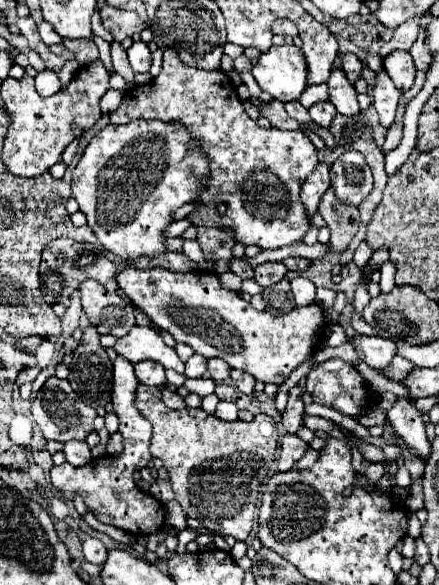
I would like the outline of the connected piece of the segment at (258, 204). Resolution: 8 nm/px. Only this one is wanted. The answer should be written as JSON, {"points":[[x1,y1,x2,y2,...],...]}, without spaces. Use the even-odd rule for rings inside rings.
{"points":[[165,49,161,73,159,73,151,83,147,83,147,85,137,85,137,87,133,87,131,91,127,91,125,97,123,97,121,107,119,107,117,111,109,113,111,123,129,123,129,121,141,119,141,117,143,117,143,119,161,119,161,121,165,121,165,123,181,123,181,125,191,133,191,139,203,149,203,153,205,153,207,159,209,159,209,179,201,179,203,191,201,191,201,197,199,197,199,207,195,209,193,215,191,215,191,213,187,215,187,219,189,219,195,227,205,225,205,227,217,227,217,229,223,229,223,231,231,231,235,241,243,243,245,247,247,247,247,245,259,245,261,249,279,249,279,247,283,247,283,245,293,245,293,243,299,243,299,241,303,239,305,231,309,229,309,219,307,219,307,215,305,215,303,203,299,203,299,201,301,201,299,191,301,191,301,185,303,185,303,181,307,179,307,175,309,175,309,173,317,167,317,163,319,163,319,159,317,159,317,149,313,147,313,143,311,143,301,131,283,131,283,129,275,129,275,127,271,127,271,129,259,127,257,121,253,121,253,119,245,113,241,101,237,99,237,91,233,89,233,85,229,83,227,75,225,75,221,69,219,69,219,71,193,69,193,67,181,63,181,59,177,57,175,49],[219,203,225,203,225,205,227,205,227,213,225,213,225,215,219,215,219,213,217,213,217,205,219,205]]}

